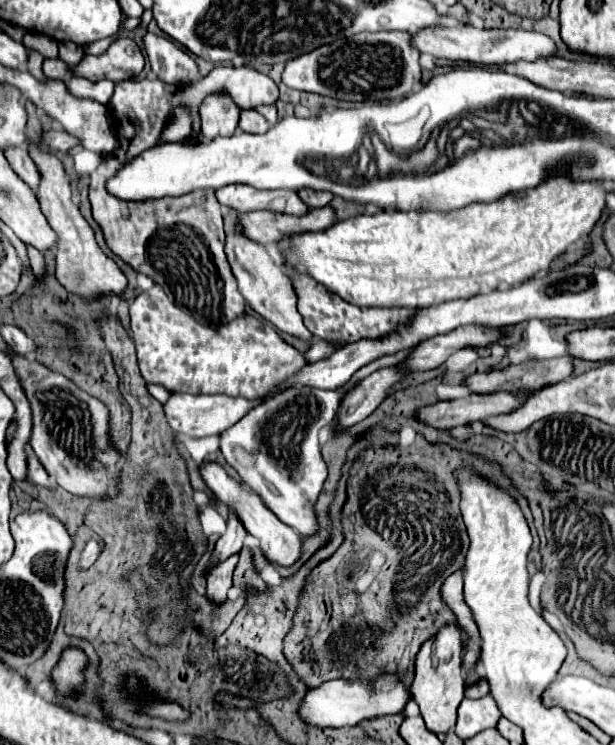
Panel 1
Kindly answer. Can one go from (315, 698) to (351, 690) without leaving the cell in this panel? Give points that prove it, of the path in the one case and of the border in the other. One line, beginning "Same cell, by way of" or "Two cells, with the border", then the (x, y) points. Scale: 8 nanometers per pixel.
Same cell, by way of (333, 701)

